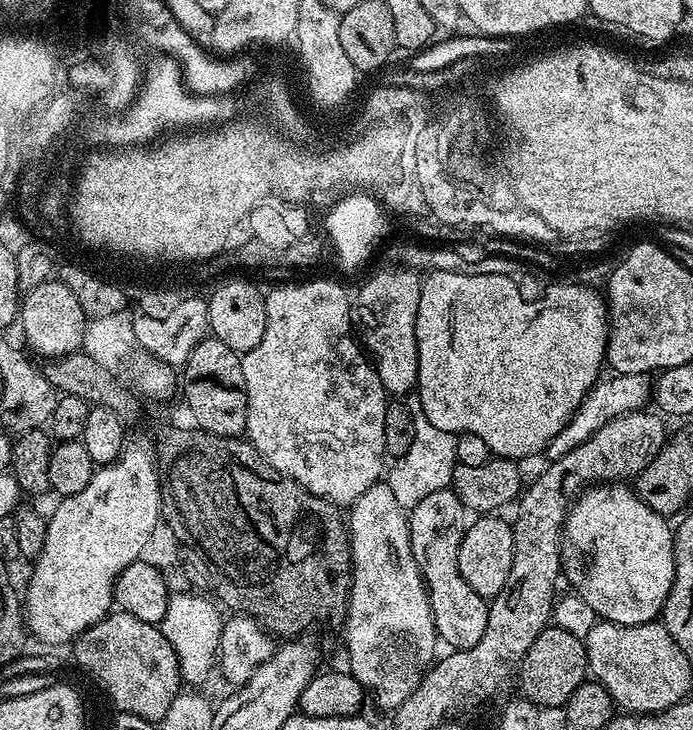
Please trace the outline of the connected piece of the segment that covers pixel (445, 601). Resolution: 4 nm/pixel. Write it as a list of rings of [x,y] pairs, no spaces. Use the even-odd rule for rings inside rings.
[[[450,488],[432,492],[408,514],[411,552],[428,590],[437,637],[443,643],[445,641],[447,647],[457,651],[472,649],[477,645],[482,640],[482,635],[486,632],[486,622],[489,621],[489,601],[467,585],[457,566],[458,550],[461,548],[467,525],[467,509],[456,492]]]

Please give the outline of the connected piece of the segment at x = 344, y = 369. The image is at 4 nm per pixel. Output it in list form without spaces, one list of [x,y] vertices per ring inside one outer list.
[[[304,280],[301,284],[284,284],[281,288],[274,289],[272,293],[269,291],[267,295],[265,295],[264,301],[266,302],[266,322],[268,323],[266,326],[266,334],[262,334],[262,342],[258,346],[254,346],[254,350],[243,353],[241,362],[242,374],[245,376],[245,389],[250,401],[250,424],[252,428],[256,427],[257,430],[260,431],[260,448],[258,444],[258,452],[264,455],[264,460],[272,467],[269,469],[271,469],[273,473],[289,476],[291,480],[301,484],[308,492],[312,492],[315,496],[323,496],[325,500],[330,500],[337,506],[343,506],[343,504],[344,506],[351,506],[358,497],[362,494],[366,494],[366,490],[370,490],[370,486],[374,486],[381,479],[382,473],[385,471],[386,462],[384,464],[384,460],[386,453],[384,451],[382,425],[386,419],[386,410],[390,403],[390,397],[388,393],[385,392],[382,382],[378,378],[373,361],[366,355],[365,349],[361,347],[357,337],[354,335],[354,317],[352,315],[353,301],[350,299],[350,292],[347,292],[342,285],[335,284],[332,280]]]

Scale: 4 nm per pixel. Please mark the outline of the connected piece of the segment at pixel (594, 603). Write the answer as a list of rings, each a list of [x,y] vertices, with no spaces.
[[[620,482],[597,484],[577,496],[575,503],[571,505],[568,511],[567,518],[565,518],[562,547],[563,579],[565,581],[568,579],[572,583],[572,586],[570,586],[571,591],[588,602],[596,611],[600,620],[608,620],[612,624],[625,624],[626,626],[651,624],[663,613],[664,603],[670,594],[670,586],[674,582],[674,570],[676,567],[674,566],[674,546],[672,545],[673,535],[673,525],[665,517],[661,516],[659,512],[650,510],[650,506],[646,506],[646,502],[642,502],[631,487],[625,486]]]

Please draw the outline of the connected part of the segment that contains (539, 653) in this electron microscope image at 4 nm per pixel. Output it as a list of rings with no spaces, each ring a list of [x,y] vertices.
[[[550,624],[534,640],[530,650],[524,655],[518,669],[521,695],[537,707],[559,709],[567,704],[570,694],[585,683],[588,671],[588,655],[584,649],[583,639],[561,627]]]

